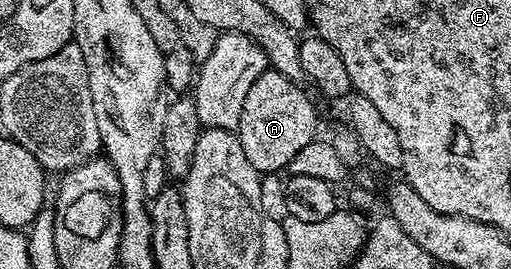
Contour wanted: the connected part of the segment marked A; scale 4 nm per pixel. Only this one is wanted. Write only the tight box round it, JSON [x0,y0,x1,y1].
[238,70,317,174]

